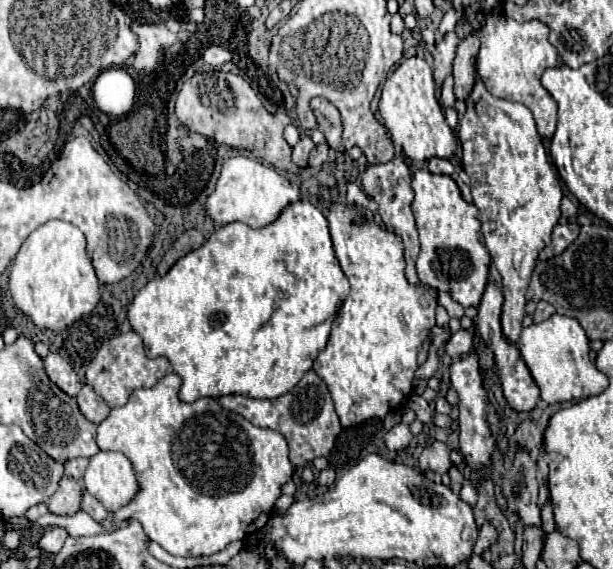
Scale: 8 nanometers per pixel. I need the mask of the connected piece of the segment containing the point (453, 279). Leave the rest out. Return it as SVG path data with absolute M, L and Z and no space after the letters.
M417 170L413 174L413 212L419 230L421 252L417 274L421 284L447 292L461 306L479 306L489 276L489 250L485 246L479 222L479 210L461 198L459 186L451 176Z

